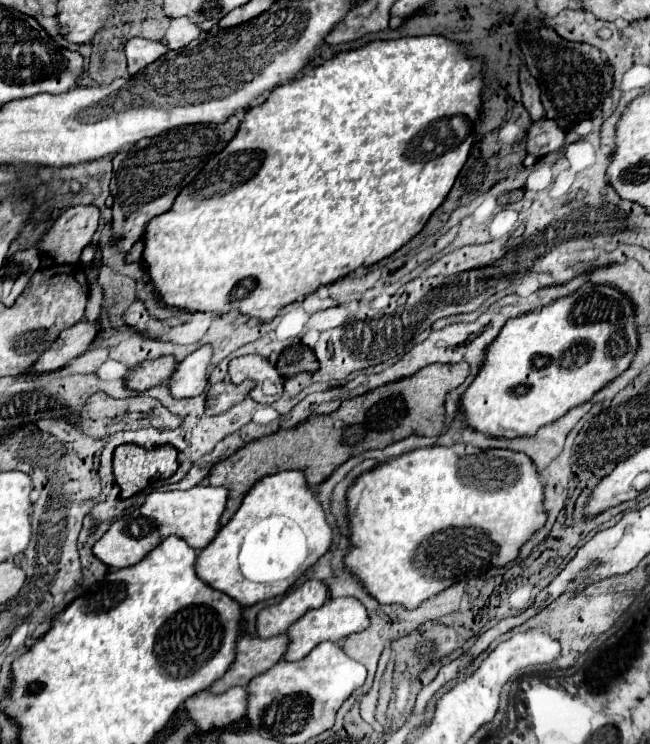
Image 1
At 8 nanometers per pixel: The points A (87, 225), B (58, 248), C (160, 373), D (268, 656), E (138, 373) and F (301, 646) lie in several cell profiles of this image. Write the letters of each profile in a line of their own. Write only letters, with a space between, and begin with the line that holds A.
A B
C E
D
F

